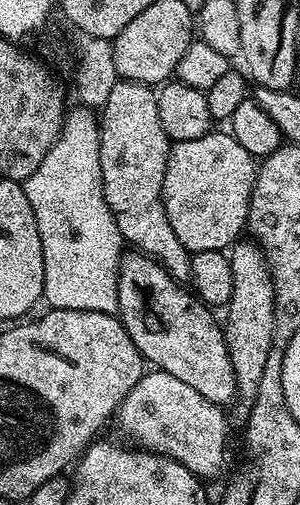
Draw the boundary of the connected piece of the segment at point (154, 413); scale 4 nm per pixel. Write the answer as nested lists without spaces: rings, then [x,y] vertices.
[[[157,370],[147,371],[128,390],[116,413],[122,432],[139,449],[167,456],[199,478],[218,476],[230,460],[230,428],[219,405],[208,402],[204,394],[192,390],[180,378]]]

